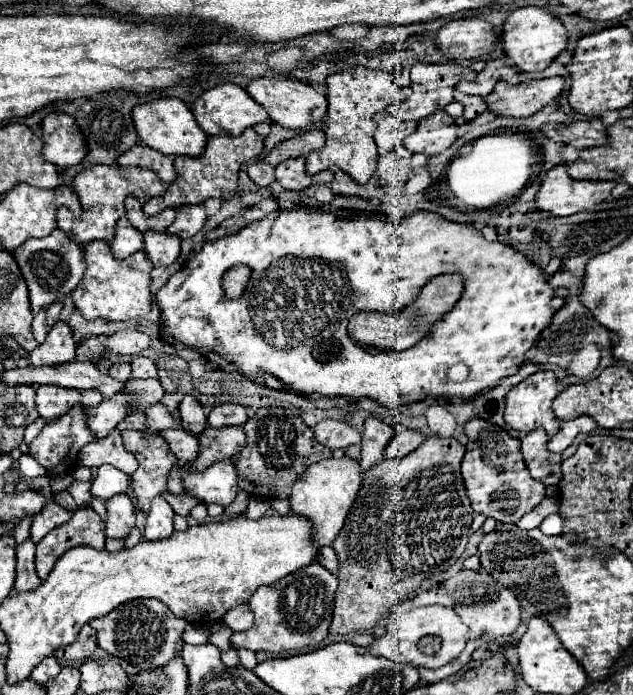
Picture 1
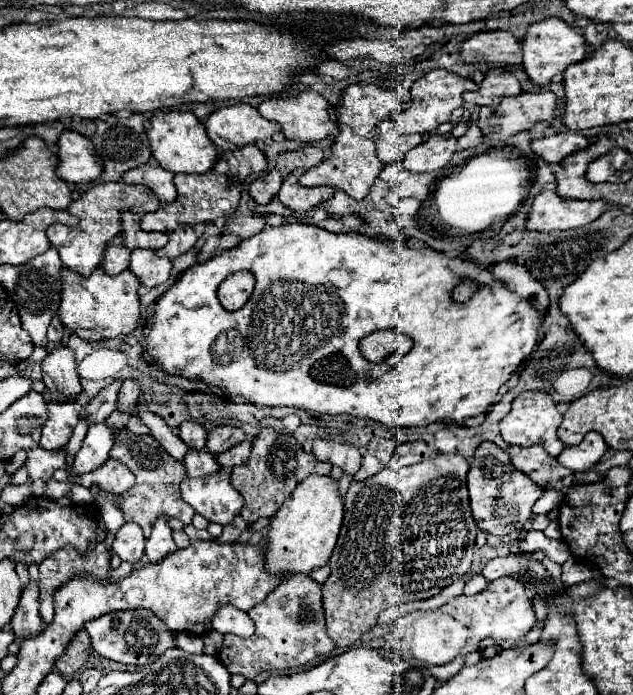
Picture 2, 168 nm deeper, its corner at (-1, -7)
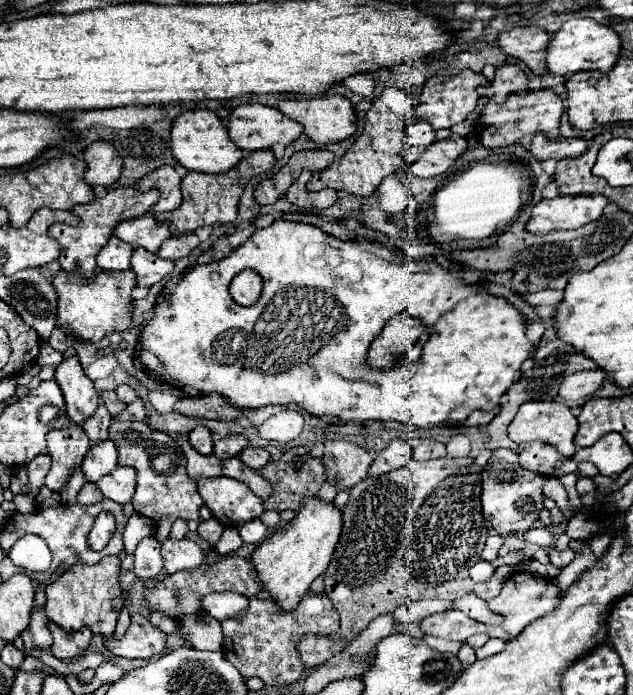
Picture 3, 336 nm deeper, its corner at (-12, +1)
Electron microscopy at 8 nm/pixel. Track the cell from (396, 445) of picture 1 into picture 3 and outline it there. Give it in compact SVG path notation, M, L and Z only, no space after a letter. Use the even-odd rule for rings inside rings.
M422 440L414 448L416 460L434 460L434 458L444 458L444 456L446 456L446 446L436 440Z

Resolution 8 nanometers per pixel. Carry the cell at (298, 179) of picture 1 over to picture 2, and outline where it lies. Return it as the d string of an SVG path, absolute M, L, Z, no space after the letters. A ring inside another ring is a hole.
M291 174L281 184L281 190L279 190L277 198L281 200L281 204L285 204L291 210L307 212L307 210L313 210L315 206L319 206L323 200L333 198L333 192L335 190L331 186L305 188L305 186L299 184L299 178L295 174Z

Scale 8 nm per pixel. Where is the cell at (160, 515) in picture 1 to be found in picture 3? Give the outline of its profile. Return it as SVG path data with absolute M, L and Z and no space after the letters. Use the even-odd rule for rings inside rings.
M168 538L162 544L162 558L164 558L164 568L166 574L176 574L180 570L194 570L202 564L204 552L198 546L198 542L182 538L182 540L172 540Z

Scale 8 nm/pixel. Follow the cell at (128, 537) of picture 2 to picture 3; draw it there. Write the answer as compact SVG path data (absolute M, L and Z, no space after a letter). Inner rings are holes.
M154 536L140 540L136 552L134 552L134 574L138 580L148 582L156 580L164 572L162 556L160 556L160 544Z

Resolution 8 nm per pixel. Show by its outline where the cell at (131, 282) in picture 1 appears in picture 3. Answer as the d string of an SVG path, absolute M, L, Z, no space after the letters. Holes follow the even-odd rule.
M60 270L54 276L52 286L58 294L56 326L66 328L68 334L84 342L100 342L104 336L112 332L122 332L130 328L132 324L130 292L136 286L136 274L132 270L122 270L122 272L100 270L92 280L80 280L80 276Z

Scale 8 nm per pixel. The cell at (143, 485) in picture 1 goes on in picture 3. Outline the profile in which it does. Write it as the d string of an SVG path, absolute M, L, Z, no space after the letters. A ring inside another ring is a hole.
M112 422L110 440L118 448L118 466L136 468L136 494L134 510L156 522L156 540L164 542L170 534L170 526L176 520L198 520L202 498L196 482L186 472L186 460L176 440L164 432L152 430L146 422ZM166 512L166 514L164 514Z

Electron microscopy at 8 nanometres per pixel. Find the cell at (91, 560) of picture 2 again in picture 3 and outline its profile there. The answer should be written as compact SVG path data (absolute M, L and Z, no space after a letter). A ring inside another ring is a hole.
M106 556L94 566L74 564L60 580L46 586L46 616L66 632L78 632L80 628L90 628L94 636L112 636L120 610L124 606L124 596L118 584L120 558Z

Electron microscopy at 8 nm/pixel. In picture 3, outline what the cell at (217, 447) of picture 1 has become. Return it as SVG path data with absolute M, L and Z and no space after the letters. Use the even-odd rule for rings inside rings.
M248 446L248 448L244 448L244 452L240 454L240 460L242 460L248 468L252 468L252 470L260 470L262 466L266 466L266 464L270 462L270 454L268 454L264 448L252 448L252 446Z

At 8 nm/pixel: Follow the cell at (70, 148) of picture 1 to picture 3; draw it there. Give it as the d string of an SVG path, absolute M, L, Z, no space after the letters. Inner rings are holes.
M92 142L84 152L84 160L88 164L84 180L90 186L110 186L122 174L122 156L110 142Z

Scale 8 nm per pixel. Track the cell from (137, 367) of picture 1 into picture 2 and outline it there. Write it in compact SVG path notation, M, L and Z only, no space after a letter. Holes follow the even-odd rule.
M131 378L125 380L123 386L121 386L121 390L119 390L117 408L127 412L127 410L135 404L135 400L139 398L139 394L141 394L141 386L139 386L139 382L137 382L137 380L131 380Z

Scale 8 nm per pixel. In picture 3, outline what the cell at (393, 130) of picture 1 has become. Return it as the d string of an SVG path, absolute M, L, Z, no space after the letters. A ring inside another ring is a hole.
M416 122L408 126L410 144L404 148L406 154L422 154L434 142L434 128L428 122Z

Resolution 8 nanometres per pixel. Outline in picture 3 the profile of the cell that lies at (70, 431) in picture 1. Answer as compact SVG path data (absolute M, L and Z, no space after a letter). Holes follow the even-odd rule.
M44 454L44 456L38 456L36 460L32 460L32 464L26 466L28 468L28 492L26 494L30 498L34 498L40 492L40 488L44 486L44 478L48 474L50 464L52 464L52 460L48 460L48 454Z

